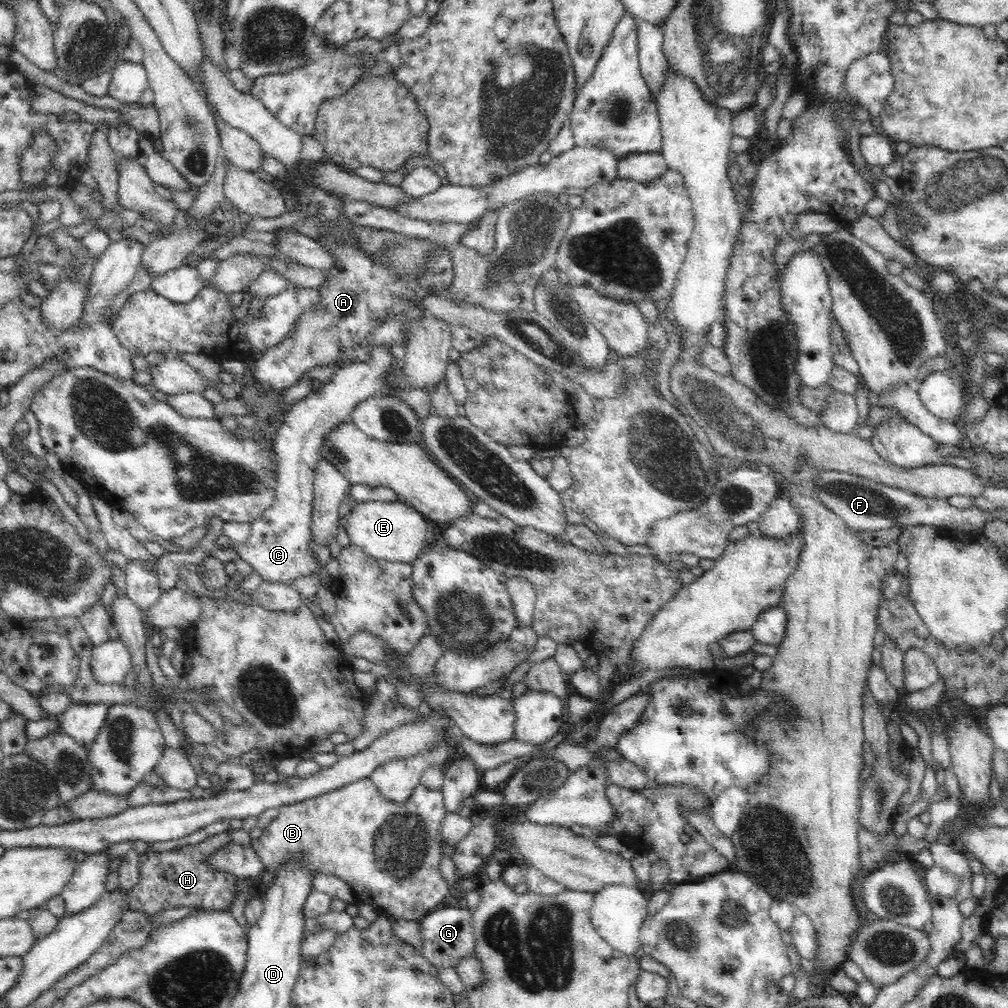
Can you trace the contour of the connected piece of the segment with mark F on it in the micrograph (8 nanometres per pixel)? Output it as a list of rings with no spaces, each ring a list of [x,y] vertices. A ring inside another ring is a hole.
[[[823,470],[816,476],[816,483],[819,488],[814,490],[814,495],[818,497],[818,502],[824,504],[826,508],[834,512],[836,516],[840,517],[846,527],[854,532],[868,532],[868,530],[886,530],[892,528],[896,524],[900,524],[903,528],[908,526],[924,526],[932,525],[937,527],[945,527],[947,530],[961,531],[961,532],[974,532],[979,534],[982,532],[986,522],[992,521],[990,512],[979,510],[978,508],[954,508],[952,504],[948,504],[946,499],[932,498],[926,500],[924,497],[905,492],[898,488],[892,488],[872,480],[866,480],[860,476],[853,476],[846,472]]]

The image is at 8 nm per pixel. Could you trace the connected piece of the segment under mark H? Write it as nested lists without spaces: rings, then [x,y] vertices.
[[[224,831],[195,845],[179,846],[161,853],[154,852],[152,844],[149,844],[146,852],[140,855],[140,880],[125,898],[127,908],[146,916],[155,916],[160,910],[183,906],[202,907],[209,911],[226,910],[233,903],[238,878],[230,873],[214,871],[208,867],[206,858],[232,842],[228,831]]]

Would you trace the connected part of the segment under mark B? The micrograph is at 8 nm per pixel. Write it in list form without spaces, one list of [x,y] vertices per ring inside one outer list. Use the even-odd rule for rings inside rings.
[[[369,777],[351,782],[350,784],[342,785],[340,788],[306,798],[300,802],[284,805],[278,808],[278,816],[274,818],[266,828],[264,828],[262,835],[252,842],[252,850],[258,855],[262,865],[264,865],[263,879],[269,878],[277,871],[278,867],[281,867],[284,863],[287,863],[290,859],[298,857],[306,863],[306,867],[316,874],[334,875],[342,880],[346,881],[352,892],[354,893],[354,904],[370,904],[377,911],[388,911],[388,916],[393,920],[420,920],[427,912],[434,909],[445,906],[446,898],[451,893],[451,888],[446,883],[446,880],[440,873],[440,858],[442,856],[441,843],[443,836],[441,835],[441,820],[445,818],[446,807],[444,806],[444,795],[441,790],[430,790],[426,788],[422,783],[417,784],[412,794],[408,796],[408,800],[404,804],[396,804],[390,802],[377,791],[376,785],[369,779]]]

